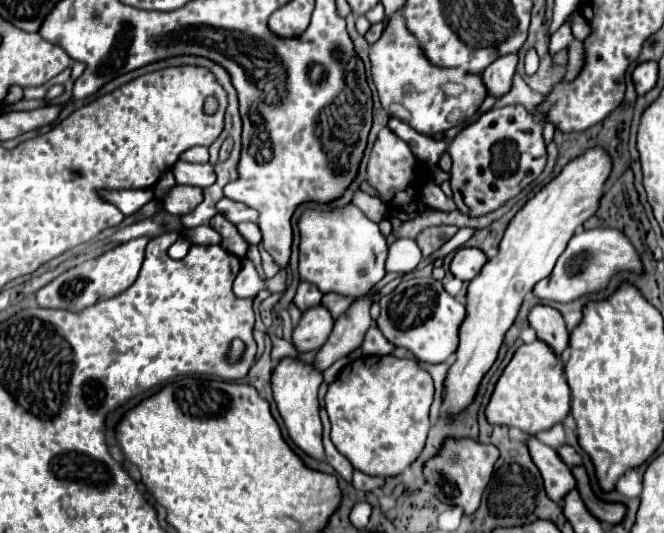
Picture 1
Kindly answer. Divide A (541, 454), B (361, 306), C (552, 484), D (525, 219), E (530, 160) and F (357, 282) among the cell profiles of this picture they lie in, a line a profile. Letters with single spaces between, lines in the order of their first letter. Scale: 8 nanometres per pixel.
A C
B
D
E
F

